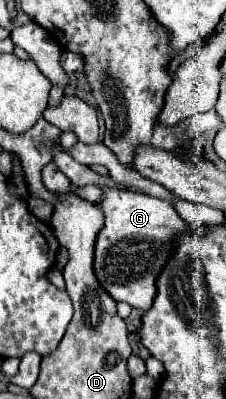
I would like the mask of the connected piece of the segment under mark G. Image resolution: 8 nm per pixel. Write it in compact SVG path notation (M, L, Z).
M103 190L105 200L99 202L105 214L105 226L97 236L95 250L95 274L101 286L117 300L127 302L133 308L149 310L155 298L157 276L165 262L169 262L175 242L181 234L193 232L193 236L205 236L205 226L187 224L175 210L171 200L153 198L143 192L127 190Z

